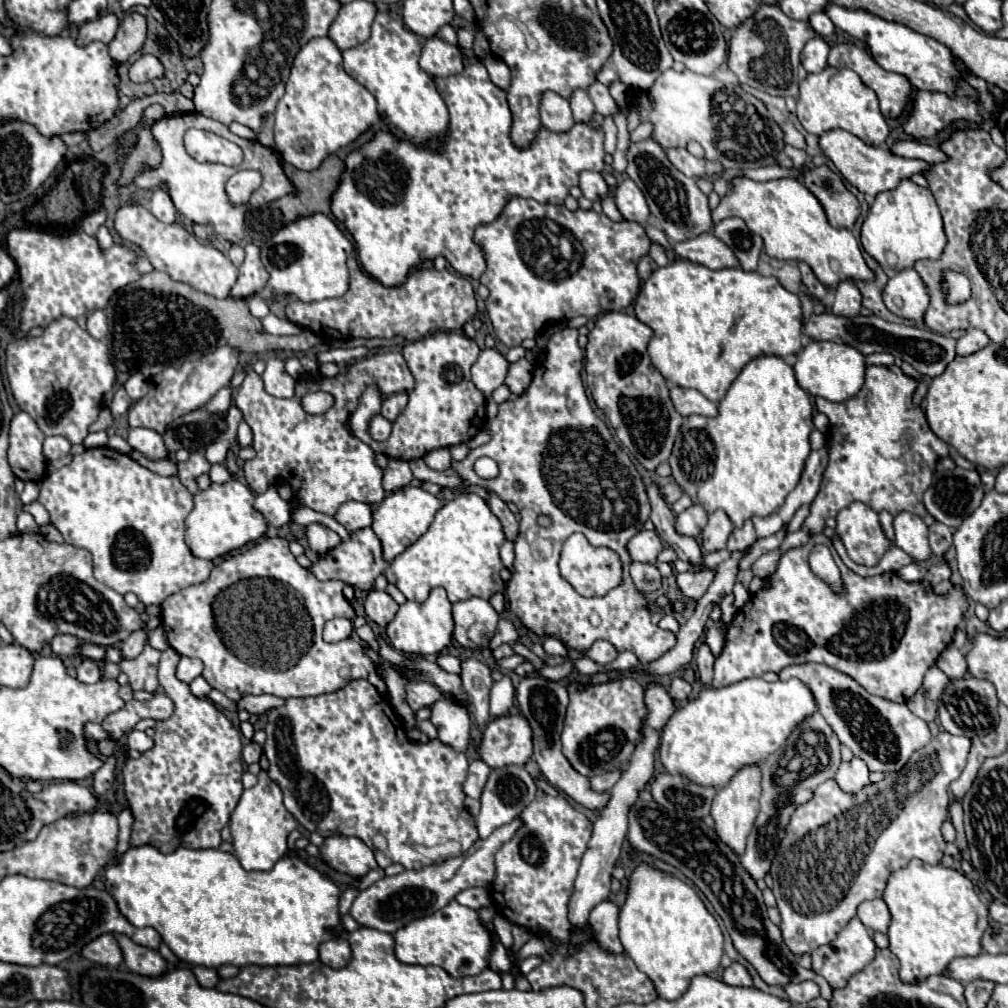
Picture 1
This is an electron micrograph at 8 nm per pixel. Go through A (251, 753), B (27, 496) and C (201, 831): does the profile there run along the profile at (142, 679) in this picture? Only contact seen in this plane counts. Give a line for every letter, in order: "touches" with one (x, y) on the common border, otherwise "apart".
A: apart
B: apart
C: touches (157, 672)

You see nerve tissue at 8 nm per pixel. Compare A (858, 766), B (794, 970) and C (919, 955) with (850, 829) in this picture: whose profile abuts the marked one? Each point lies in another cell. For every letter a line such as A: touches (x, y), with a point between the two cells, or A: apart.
A: touches (848, 792)
B: touches (785, 943)
C: touches (905, 866)

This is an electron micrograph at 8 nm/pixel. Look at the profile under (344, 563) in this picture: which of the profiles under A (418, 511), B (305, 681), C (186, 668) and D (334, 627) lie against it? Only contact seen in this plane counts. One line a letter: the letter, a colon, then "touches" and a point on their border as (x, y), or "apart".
A: touches (380, 543)
B: touches (325, 580)
C: apart
D: apart

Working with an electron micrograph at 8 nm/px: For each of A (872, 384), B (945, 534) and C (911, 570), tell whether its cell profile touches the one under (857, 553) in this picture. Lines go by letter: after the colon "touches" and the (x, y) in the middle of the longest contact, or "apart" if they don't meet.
A: touches (857, 501)
B: apart
C: apart

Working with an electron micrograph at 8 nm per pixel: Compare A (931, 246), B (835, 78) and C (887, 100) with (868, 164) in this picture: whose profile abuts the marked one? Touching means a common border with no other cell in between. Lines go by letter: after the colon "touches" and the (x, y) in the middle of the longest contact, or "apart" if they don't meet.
A: touches (892, 188)
B: touches (851, 134)
C: apart

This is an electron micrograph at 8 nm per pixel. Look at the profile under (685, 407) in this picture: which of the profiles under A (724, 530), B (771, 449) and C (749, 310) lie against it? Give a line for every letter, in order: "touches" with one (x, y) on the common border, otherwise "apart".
A: apart
B: touches (703, 415)
C: touches (695, 390)

